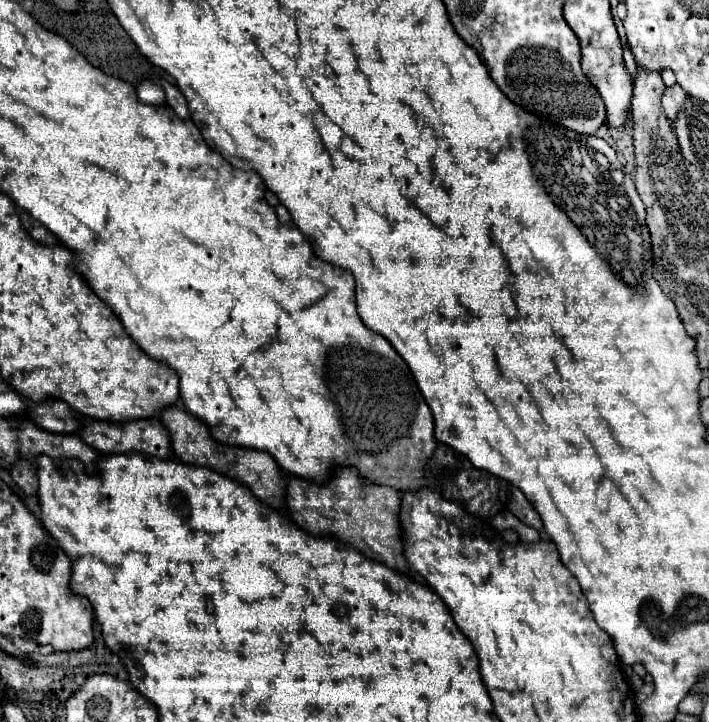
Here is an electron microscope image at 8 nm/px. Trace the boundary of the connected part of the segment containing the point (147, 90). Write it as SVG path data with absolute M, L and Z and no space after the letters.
M150 80L140 82L138 88L136 88L136 92L138 92L138 98L140 98L142 102L146 102L146 104L148 104L148 102L150 102L150 104L164 104L164 102L166 102L164 90L162 90L158 84L150 82Z

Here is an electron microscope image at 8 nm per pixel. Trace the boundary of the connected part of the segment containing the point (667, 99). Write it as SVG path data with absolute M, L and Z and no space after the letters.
M674 84L670 88L664 90L662 94L662 108L664 108L664 114L668 116L670 122L676 120L680 108L684 106L684 100L688 98L688 94L684 92L684 88L680 88L680 84Z

